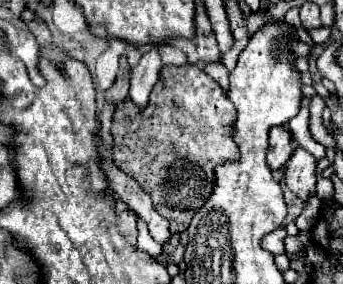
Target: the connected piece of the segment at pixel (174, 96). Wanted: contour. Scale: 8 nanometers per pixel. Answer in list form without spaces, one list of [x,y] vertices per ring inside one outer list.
[[[197,65],[163,67],[159,73],[159,81],[151,91],[147,109],[135,107],[129,97],[117,105],[111,127],[111,135],[115,139],[113,163],[123,173],[133,177],[145,193],[151,195],[153,207],[157,207],[159,215],[165,215],[171,233],[187,231],[195,213],[201,209],[205,199],[209,199],[215,183],[215,167],[225,161],[235,163],[239,159],[239,151],[233,141],[235,119],[237,113],[227,93]]]

